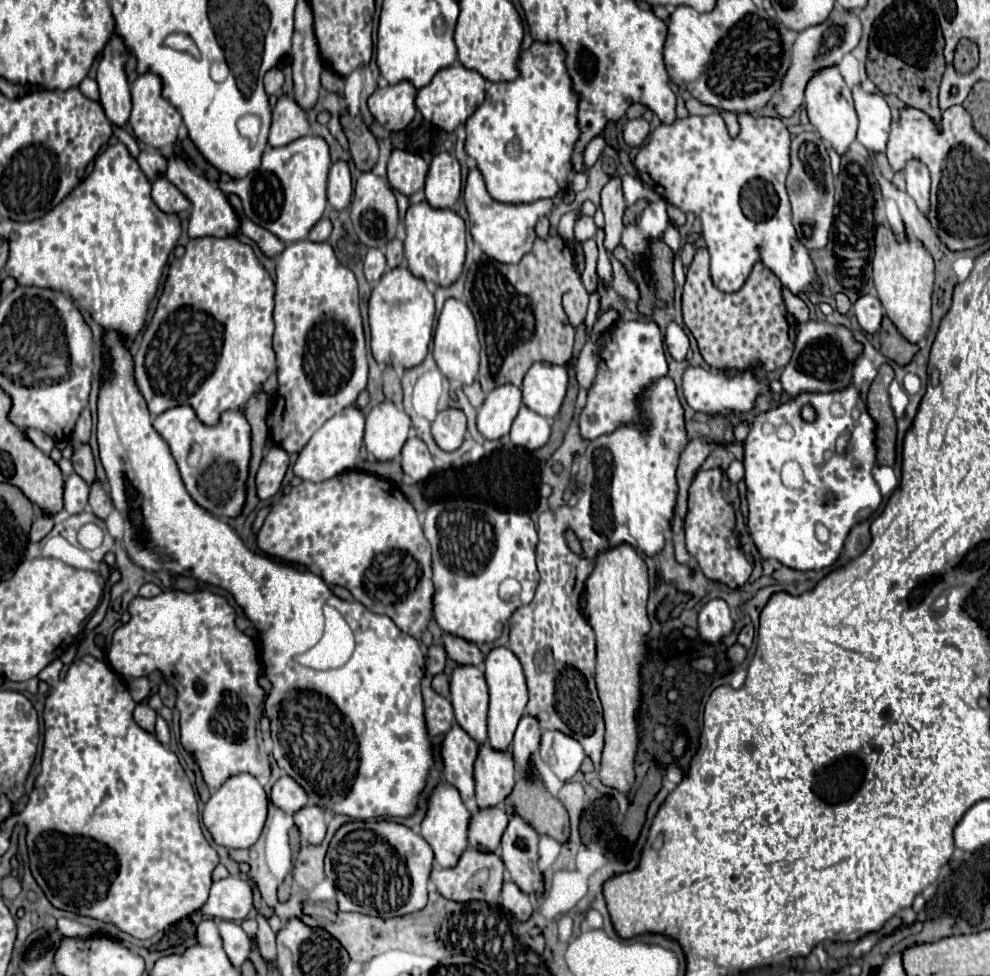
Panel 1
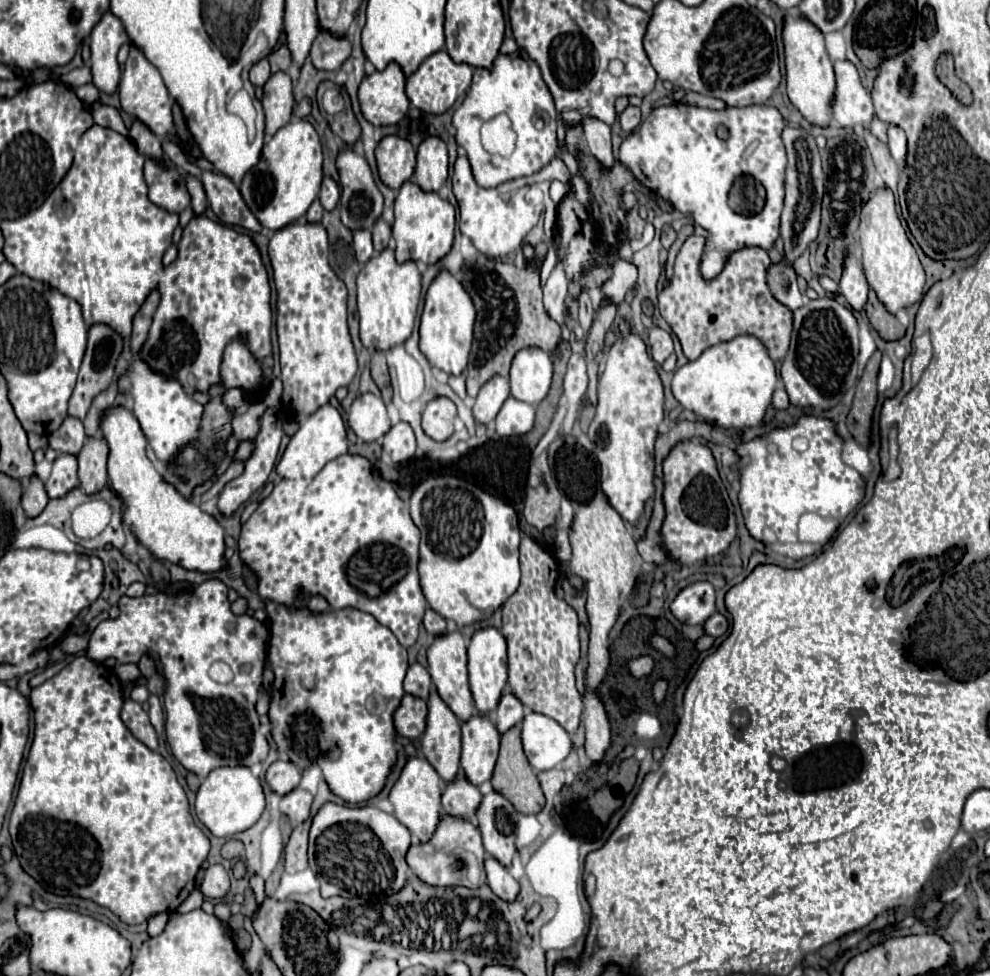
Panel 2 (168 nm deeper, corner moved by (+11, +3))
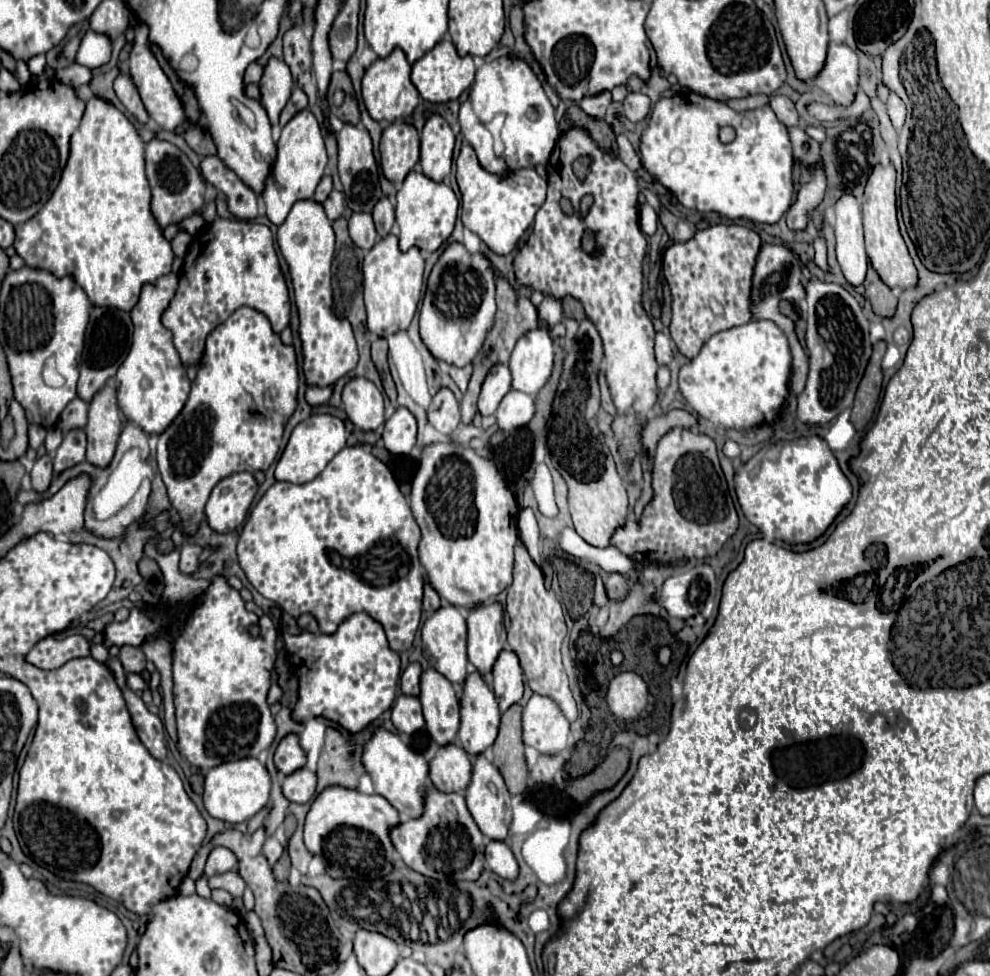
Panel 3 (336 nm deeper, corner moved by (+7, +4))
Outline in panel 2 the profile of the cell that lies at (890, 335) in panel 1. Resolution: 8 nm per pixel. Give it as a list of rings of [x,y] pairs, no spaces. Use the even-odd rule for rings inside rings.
[[[870,291],[868,295],[868,303],[866,303],[866,315],[872,323],[872,327],[878,331],[878,335],[884,341],[898,341],[904,337],[904,327],[898,323],[898,319],[894,315],[890,315],[884,305],[876,299],[874,291]]]

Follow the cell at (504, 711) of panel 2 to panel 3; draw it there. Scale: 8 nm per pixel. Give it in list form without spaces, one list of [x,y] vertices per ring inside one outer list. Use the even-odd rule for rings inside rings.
[[[502,650],[498,654],[498,660],[492,668],[492,686],[500,704],[500,712],[506,712],[512,704],[516,704],[522,698],[524,678],[516,652]]]

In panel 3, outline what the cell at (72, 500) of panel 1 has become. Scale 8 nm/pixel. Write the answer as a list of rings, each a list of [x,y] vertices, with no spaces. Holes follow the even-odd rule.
[[[74,428],[64,434],[64,440],[54,456],[54,472],[60,474],[66,468],[82,462],[86,456],[86,432],[82,428]]]

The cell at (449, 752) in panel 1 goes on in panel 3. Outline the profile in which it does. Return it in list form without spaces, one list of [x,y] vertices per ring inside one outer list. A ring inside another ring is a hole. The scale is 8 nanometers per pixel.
[[[426,668],[420,680],[420,702],[432,738],[440,746],[454,742],[460,726],[460,704],[452,682],[434,668]]]

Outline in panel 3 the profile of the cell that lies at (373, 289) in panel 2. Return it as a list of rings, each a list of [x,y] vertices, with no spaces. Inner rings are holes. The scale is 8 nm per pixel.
[[[388,234],[380,238],[374,248],[364,256],[362,262],[364,274],[364,304],[368,310],[368,328],[376,336],[390,336],[394,332],[406,330],[416,314],[422,286],[424,286],[424,258],[418,248],[408,252],[398,250],[398,238]]]

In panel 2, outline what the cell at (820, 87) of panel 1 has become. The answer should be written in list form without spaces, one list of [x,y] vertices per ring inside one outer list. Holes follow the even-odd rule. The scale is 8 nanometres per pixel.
[[[790,15],[784,17],[786,25],[784,25],[784,55],[786,55],[786,81],[788,81],[788,97],[792,101],[792,105],[808,119],[810,125],[816,127],[830,127],[832,125],[832,113],[830,113],[830,105],[834,103],[834,89],[836,89],[836,81],[834,81],[834,69],[832,63],[828,59],[828,53],[824,49],[824,35],[806,19],[796,17],[792,19]]]

